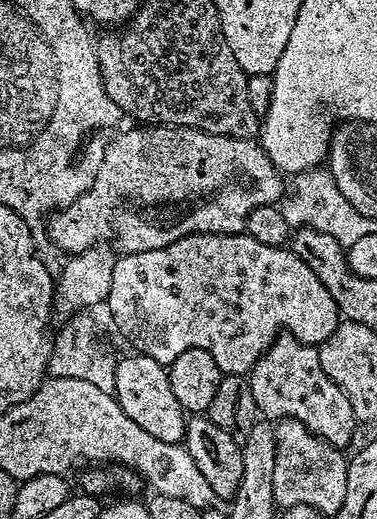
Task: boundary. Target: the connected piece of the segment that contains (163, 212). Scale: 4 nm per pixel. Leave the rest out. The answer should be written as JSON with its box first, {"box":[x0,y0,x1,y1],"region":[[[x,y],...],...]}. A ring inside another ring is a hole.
{"box":[47,125,285,255],"region":[[[135,125],[132,131],[123,131],[103,151],[103,164],[95,171],[95,180],[90,180],[87,191],[75,203],[70,203],[50,216],[47,231],[51,239],[66,253],[84,251],[90,247],[113,244],[116,252],[128,255],[129,253],[145,253],[149,249],[161,249],[165,245],[173,245],[181,237],[190,235],[204,235],[217,233],[218,235],[237,235],[246,228],[247,218],[258,206],[278,204],[285,194],[283,187],[284,176],[281,174],[270,157],[263,151],[262,146],[255,139],[238,139],[222,133],[214,135],[208,131],[198,131],[196,127],[160,127],[158,125]]]}

